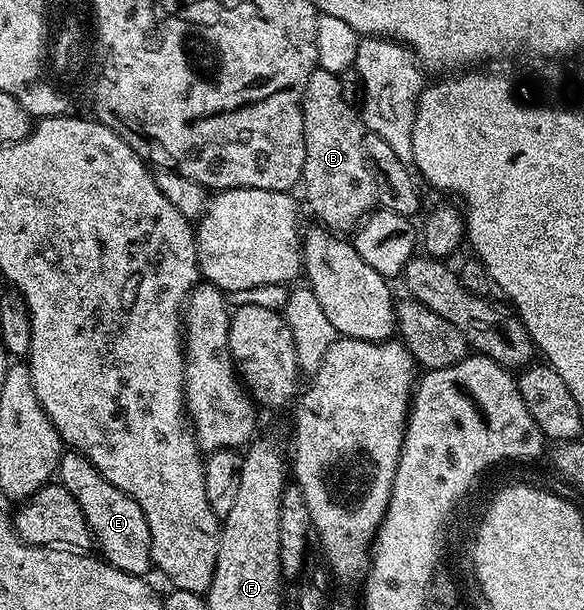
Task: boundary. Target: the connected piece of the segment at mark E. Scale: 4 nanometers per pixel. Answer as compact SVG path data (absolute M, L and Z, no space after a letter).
M66 449L57 464L56 477L60 485L75 496L79 508L83 508L83 516L89 525L89 532L94 543L101 545L100 553L104 561L110 562L124 574L138 576L148 575L153 566L151 556L151 532L147 528L147 516L127 492L115 488L111 480L107 480L87 460L87 456L79 450Z

